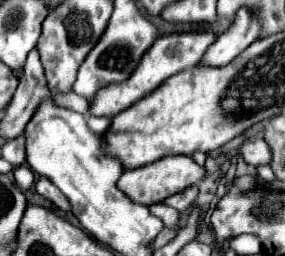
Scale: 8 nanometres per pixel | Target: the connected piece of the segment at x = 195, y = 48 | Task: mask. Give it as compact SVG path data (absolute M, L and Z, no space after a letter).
M199 31L199 33L175 33L175 35L165 35L159 37L143 55L143 59L139 61L137 69L121 83L111 83L107 87L101 87L95 97L89 101L89 115L93 117L115 117L121 111L129 109L135 101L139 101L141 97L149 95L153 89L157 89L165 79L169 79L171 75L189 69L193 65L197 65L205 51L209 49L209 45L217 39L217 35L213 31Z

